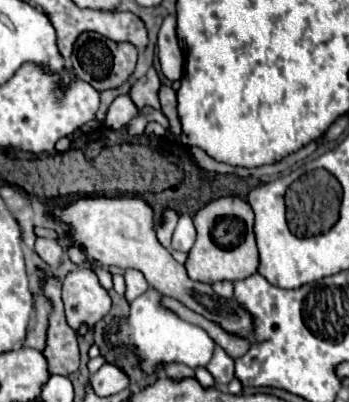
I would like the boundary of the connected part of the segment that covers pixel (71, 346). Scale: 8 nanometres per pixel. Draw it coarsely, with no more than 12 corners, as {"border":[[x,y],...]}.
{"border":[[47,280],[49,316],[43,354],[51,374],[79,368],[77,332],[63,314],[61,282]]}

